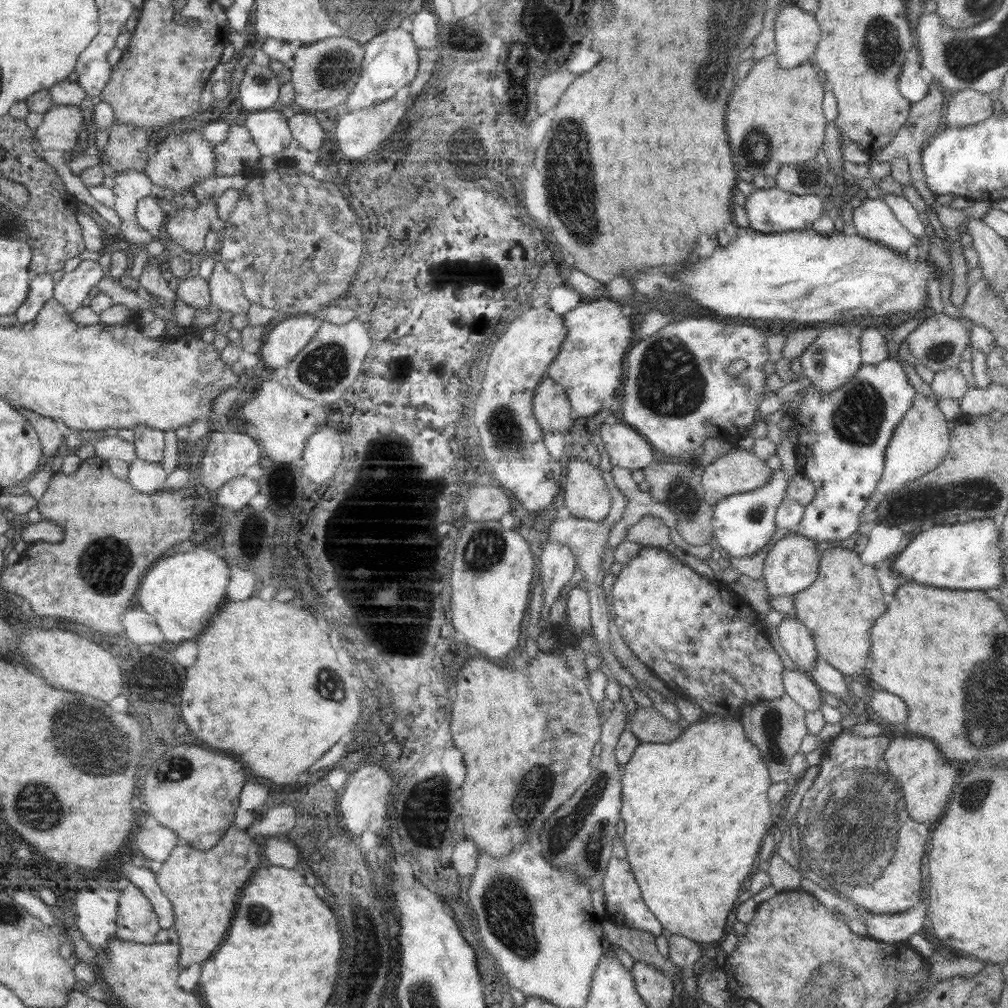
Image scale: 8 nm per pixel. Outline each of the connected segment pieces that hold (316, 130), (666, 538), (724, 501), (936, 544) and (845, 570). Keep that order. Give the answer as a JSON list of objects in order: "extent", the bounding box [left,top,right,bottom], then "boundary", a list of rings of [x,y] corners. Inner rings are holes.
[{"extent":[288,112,324,152],"boundary":[[[295,112],[288,119],[289,129],[294,138],[294,143],[312,152],[318,152],[324,140],[324,131],[318,118],[314,118],[313,112],[308,114]]]},{"extent":[625,515,672,548],"boundary":[[[654,515],[643,516],[634,526],[631,526],[625,540],[645,547],[662,548],[672,543],[669,528]]]},{"extent":[713,414,797,557],"boundary":[[[784,414],[777,425],[782,430],[782,440],[777,447],[777,455],[780,457],[782,468],[772,471],[770,482],[766,486],[746,493],[725,496],[717,500],[713,506],[713,536],[716,537],[724,552],[732,557],[752,556],[768,544],[777,529],[774,523],[774,514],[776,514],[778,505],[783,501],[784,491],[786,491],[786,487],[789,487],[792,476],[797,473],[795,444],[789,440],[787,435],[787,431],[794,427],[794,421],[789,415]]]},{"extent":[893,519,1005,591],"boundary":[[[993,519],[969,520],[960,524],[938,525],[920,530],[908,546],[893,557],[893,567],[902,576],[936,588],[985,591],[1003,583],[1005,554],[1001,549],[1001,532]]]},{"extent":[792,544,887,678],"boundary":[[[836,544],[832,548],[825,549],[819,557],[817,579],[806,590],[797,592],[792,597],[796,609],[795,616],[811,632],[819,656],[843,675],[856,678],[863,676],[866,658],[871,653],[870,628],[887,608],[876,569],[864,564],[856,551],[842,548]]]}]

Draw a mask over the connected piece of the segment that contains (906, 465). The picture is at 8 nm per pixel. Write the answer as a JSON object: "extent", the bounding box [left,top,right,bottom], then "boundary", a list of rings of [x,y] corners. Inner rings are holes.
{"extent":[876,392,950,498],"boundary":[[[917,392],[908,412],[905,412],[896,428],[893,428],[892,438],[885,450],[883,475],[876,486],[879,498],[934,470],[947,455],[950,448],[950,430],[937,403],[936,399]]]}

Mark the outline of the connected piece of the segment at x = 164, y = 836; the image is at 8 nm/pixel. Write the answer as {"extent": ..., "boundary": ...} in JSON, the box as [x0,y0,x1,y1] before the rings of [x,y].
{"extent":[136,826,178,862],"boundary":[[[158,826],[154,830],[142,830],[136,836],[136,848],[146,858],[158,860],[158,862],[164,862],[176,844],[178,844],[176,834],[172,834],[172,830],[162,828],[162,826]]]}

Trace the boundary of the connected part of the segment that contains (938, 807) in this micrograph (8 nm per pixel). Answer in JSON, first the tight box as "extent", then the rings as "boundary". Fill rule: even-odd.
{"extent":[884,735,959,826],"boundary":[[[916,735],[893,736],[884,752],[884,761],[902,785],[905,809],[912,820],[929,826],[938,821],[938,817],[945,813],[946,803],[959,777],[932,740]]]}

